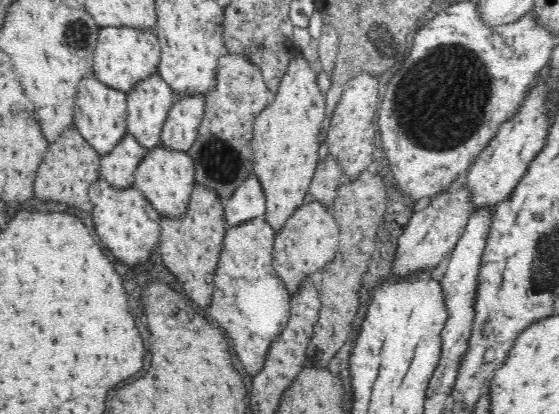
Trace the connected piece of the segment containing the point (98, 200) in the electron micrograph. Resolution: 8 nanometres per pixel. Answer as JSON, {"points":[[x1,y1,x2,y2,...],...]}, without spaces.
{"points":[[104,177,92,183,92,219,96,225,96,233,100,239,127,264,140,264,146,257,152,255,159,247,161,232,161,217,154,204,146,198,146,194,136,188,133,183,128,187,118,188]]}

